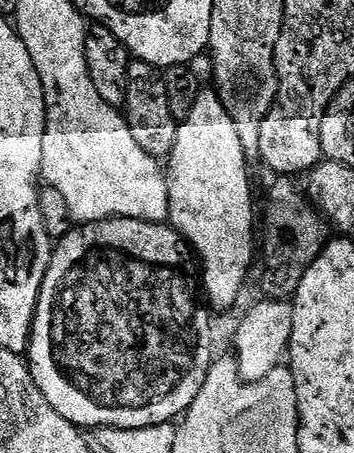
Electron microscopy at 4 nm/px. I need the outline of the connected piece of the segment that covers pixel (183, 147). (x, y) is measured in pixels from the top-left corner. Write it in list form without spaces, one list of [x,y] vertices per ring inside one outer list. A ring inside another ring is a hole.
[[[203,90],[199,98],[195,98],[195,106],[191,106],[191,114],[180,121],[177,126],[177,137],[173,152],[167,158],[167,179],[169,181],[169,219],[168,223],[181,233],[182,237],[191,247],[197,251],[197,256],[201,259],[201,268],[205,271],[205,280],[203,279],[203,292],[207,297],[208,303],[214,309],[233,308],[237,304],[237,299],[241,296],[241,291],[245,288],[245,279],[249,276],[249,267],[253,264],[253,184],[249,181],[249,160],[245,157],[246,141],[239,134],[231,114],[223,106],[223,102],[217,97],[216,91]]]

